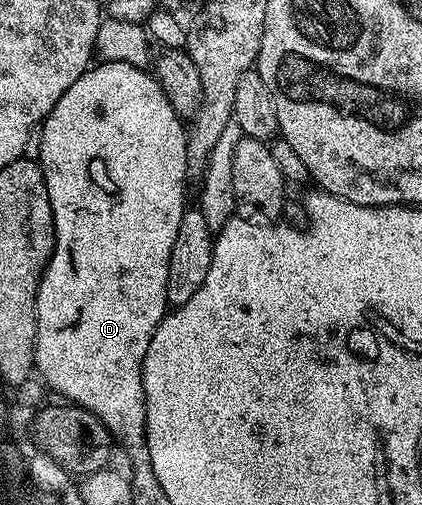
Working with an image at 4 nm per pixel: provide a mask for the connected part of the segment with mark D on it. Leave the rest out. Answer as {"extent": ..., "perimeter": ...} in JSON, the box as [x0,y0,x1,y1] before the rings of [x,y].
{"extent":[33,62,189,446],"perimeter":[[[106,62],[90,65],[63,96],[51,108],[39,127],[41,143],[37,146],[36,157],[43,176],[47,196],[53,209],[53,254],[45,265],[41,283],[37,289],[37,341],[33,356],[41,363],[43,376],[49,378],[53,386],[63,391],[66,403],[81,406],[87,412],[94,414],[108,428],[114,443],[125,446],[146,445],[145,389],[143,388],[143,360],[147,356],[147,344],[151,344],[151,336],[155,336],[155,328],[164,320],[169,301],[167,300],[167,272],[171,264],[171,248],[175,248],[175,236],[179,236],[179,220],[183,220],[187,203],[185,203],[185,178],[189,174],[187,160],[186,123],[171,108],[165,89],[158,84],[156,77],[148,69],[133,67],[123,62]]]}

